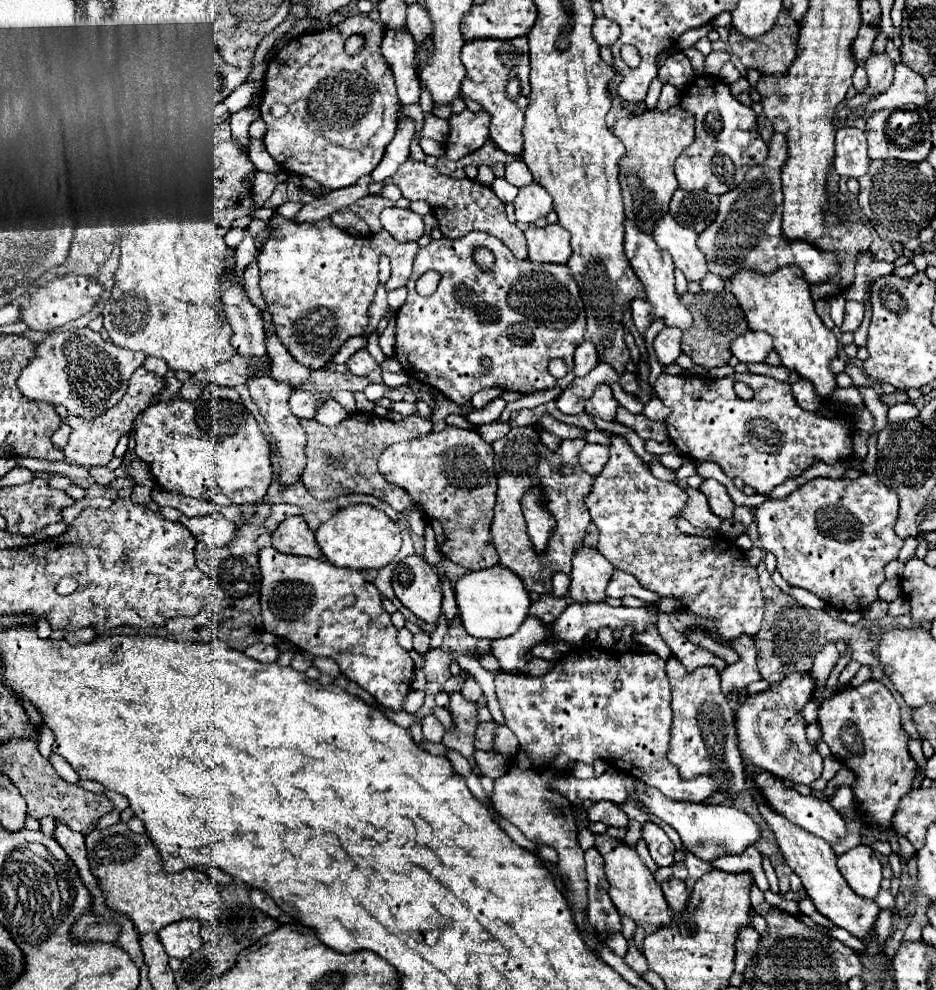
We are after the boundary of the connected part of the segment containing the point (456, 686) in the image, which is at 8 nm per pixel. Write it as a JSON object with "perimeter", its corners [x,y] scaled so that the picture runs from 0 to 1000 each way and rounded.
{"perimeter":[[[495,678],[488,683],[482,683],[482,685],[475,691],[473,691],[471,698],[479,700],[482,700],[484,698],[493,698],[500,683],[501,679],[499,678]]]}

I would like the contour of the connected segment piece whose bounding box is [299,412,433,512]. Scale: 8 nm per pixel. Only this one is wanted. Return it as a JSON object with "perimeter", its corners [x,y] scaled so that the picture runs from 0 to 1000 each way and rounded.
{"perimeter":[[[379,416],[358,432],[339,428],[337,424],[319,424],[319,428],[328,438],[328,473],[324,477],[322,487],[326,489],[332,501],[337,501],[339,505],[354,505],[371,499],[396,499],[413,507],[424,517],[443,511],[437,499],[433,499],[433,495],[418,491],[413,485],[409,485],[403,475],[403,463],[413,451],[422,446],[456,440],[463,432],[458,424],[450,420],[435,420],[428,426],[420,426],[396,416]]]}

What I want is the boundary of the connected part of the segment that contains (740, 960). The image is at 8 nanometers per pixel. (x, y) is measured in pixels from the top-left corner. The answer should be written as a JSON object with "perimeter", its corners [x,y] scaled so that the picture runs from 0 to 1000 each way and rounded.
{"perimeter":[[[792,937],[792,945],[787,947],[787,958],[785,958],[785,982],[794,982],[796,976],[802,972],[802,966],[811,954],[811,941],[800,937]]]}

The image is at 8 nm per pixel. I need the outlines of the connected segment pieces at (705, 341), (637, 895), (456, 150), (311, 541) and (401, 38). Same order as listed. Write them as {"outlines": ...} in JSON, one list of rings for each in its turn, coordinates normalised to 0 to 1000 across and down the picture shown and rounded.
{"outlines":[[[[777,293],[747,295],[747,297],[732,295],[728,297],[728,305],[740,317],[740,329],[730,335],[730,343],[728,343],[730,358],[734,358],[740,364],[740,368],[753,372],[775,370],[777,364],[781,362],[781,354],[779,354],[781,343],[798,335],[798,323],[792,315],[792,309],[787,307],[787,301]]],[[[636,842],[636,857],[646,869],[646,883],[651,889],[651,905],[663,925],[672,925],[678,931],[689,931],[693,935],[706,937],[717,931],[717,921],[706,895],[700,891],[693,877],[685,871],[678,855],[672,855],[663,846],[653,846],[649,842]]],[[[495,111],[493,115],[482,115],[480,119],[480,137],[475,158],[480,162],[490,162],[507,152],[512,152],[522,139],[522,115],[518,111],[503,113]]],[[[311,521],[302,525],[296,535],[290,539],[292,554],[304,560],[343,564],[343,556],[337,547],[337,539],[330,535],[324,521]]],[[[413,28],[407,53],[416,63],[428,105],[448,103],[448,81],[443,75],[443,40],[435,28]]]]}

